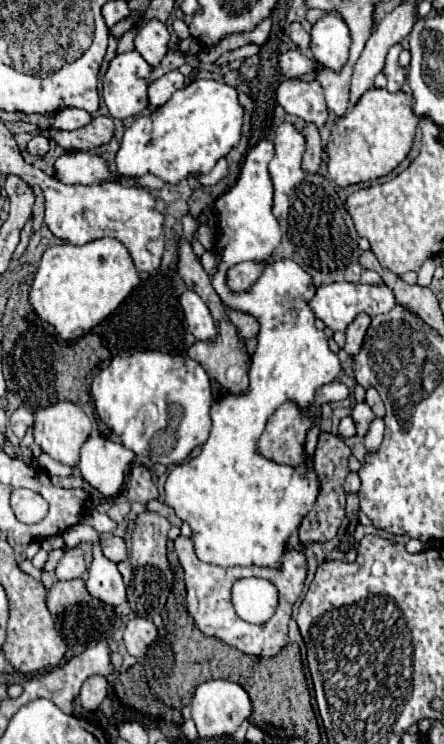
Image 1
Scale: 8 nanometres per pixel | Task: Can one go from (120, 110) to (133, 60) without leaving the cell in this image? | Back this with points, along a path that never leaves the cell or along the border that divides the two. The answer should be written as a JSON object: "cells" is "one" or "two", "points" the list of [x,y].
{"cells":"one","points":[[119,103]]}

